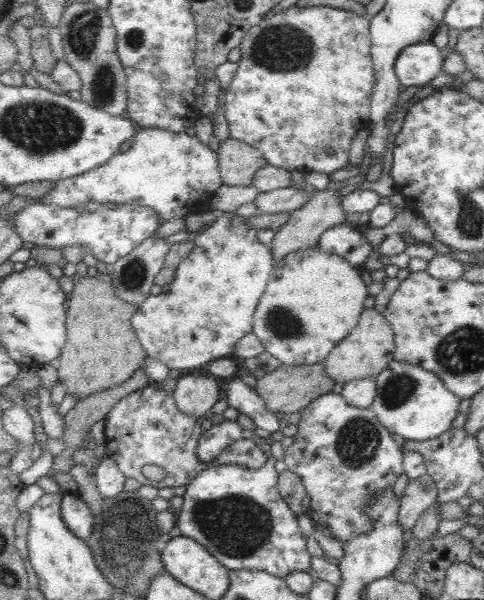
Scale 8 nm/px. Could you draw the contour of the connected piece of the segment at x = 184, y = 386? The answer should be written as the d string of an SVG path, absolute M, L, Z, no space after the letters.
M196 371L182 373L174 397L180 409L191 416L207 414L223 397L222 381L215 376L205 377Z

